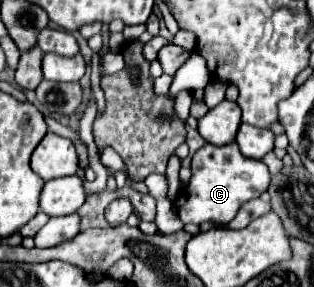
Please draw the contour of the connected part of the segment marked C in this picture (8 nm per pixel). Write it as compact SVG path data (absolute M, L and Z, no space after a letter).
M236 142L226 146L204 144L192 156L192 178L188 188L184 188L186 200L184 204L176 204L176 212L184 224L202 224L208 220L228 224L238 214L242 204L258 198L268 190L270 180L272 176L268 166L262 160L242 156Z

